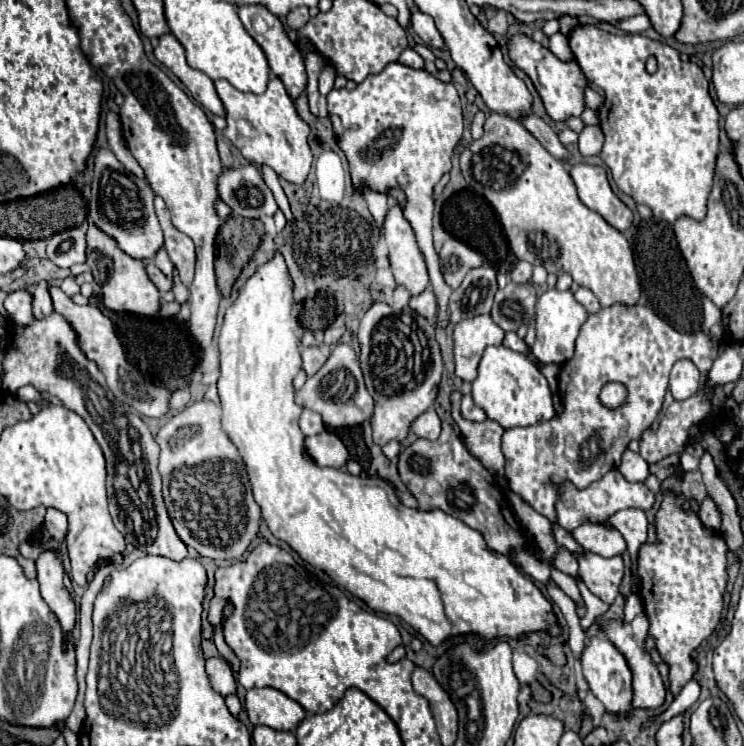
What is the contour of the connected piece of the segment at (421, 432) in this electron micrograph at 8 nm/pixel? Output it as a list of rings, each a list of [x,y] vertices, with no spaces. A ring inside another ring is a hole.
[[[428,408],[422,416],[418,416],[414,420],[414,424],[410,426],[410,430],[418,436],[418,438],[426,438],[426,440],[436,440],[440,436],[440,418],[434,412],[434,408]]]

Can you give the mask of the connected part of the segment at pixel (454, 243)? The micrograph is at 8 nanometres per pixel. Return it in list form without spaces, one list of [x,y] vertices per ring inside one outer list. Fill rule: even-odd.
[[[450,238],[444,246],[442,246],[442,252],[440,252],[440,268],[442,268],[442,274],[444,274],[444,280],[446,284],[456,290],[460,286],[460,282],[464,280],[464,276],[472,270],[472,268],[478,268],[484,264],[484,258],[470,250],[466,244]]]

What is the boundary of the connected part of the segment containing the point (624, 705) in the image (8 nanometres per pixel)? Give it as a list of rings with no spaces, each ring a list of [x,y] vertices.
[[[592,636],[588,646],[582,650],[580,664],[582,664],[582,674],[592,694],[604,704],[604,708],[616,716],[628,714],[632,708],[632,674],[624,656],[618,652],[618,648],[608,638]]]

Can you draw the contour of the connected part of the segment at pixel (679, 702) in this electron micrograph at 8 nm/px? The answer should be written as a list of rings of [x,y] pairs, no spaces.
[[[690,680],[690,682],[680,690],[680,694],[678,694],[678,696],[676,696],[676,700],[672,702],[672,706],[670,706],[668,710],[660,712],[660,714],[658,714],[658,718],[666,722],[666,720],[670,720],[670,718],[674,718],[674,716],[682,714],[684,710],[688,710],[688,708],[698,700],[698,696],[700,696],[700,686],[698,686],[698,682],[696,682],[696,680]]]

